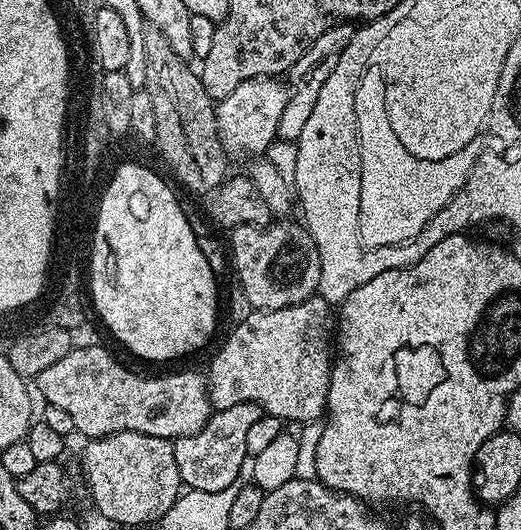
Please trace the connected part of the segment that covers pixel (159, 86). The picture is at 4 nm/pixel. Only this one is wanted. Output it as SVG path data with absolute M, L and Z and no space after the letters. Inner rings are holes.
M149 27L146 33L146 81L143 91L150 95L154 109L156 137L154 147L160 150L173 175L189 192L200 195L200 183L224 183L229 176L227 152L220 145L216 129L216 108L206 93L199 74L190 68L189 60L174 53L170 41Z

